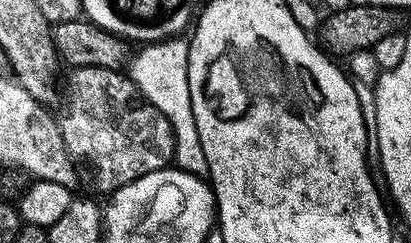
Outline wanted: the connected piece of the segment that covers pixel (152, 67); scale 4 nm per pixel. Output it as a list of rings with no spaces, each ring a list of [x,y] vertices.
[[[168,39],[147,43],[142,46],[139,54],[132,56],[129,61],[129,76],[146,97],[147,102],[157,107],[169,119],[175,132],[175,160],[178,168],[186,173],[200,175],[207,172],[207,160],[199,142],[197,123],[193,119],[193,107],[189,99],[189,75],[187,74],[187,46],[183,39]]]

